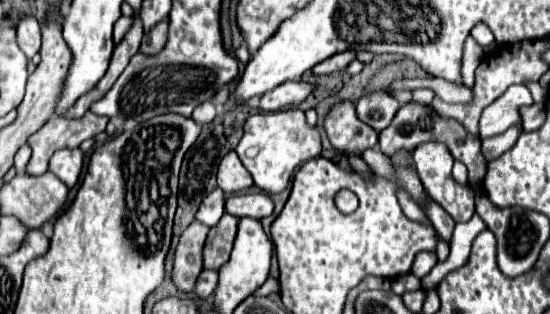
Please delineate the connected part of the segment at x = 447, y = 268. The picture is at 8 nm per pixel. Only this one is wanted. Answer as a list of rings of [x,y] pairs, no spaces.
[[[477,214],[473,216],[471,222],[456,223],[449,245],[449,258],[445,262],[437,262],[437,266],[433,268],[433,272],[429,272],[427,278],[421,280],[423,288],[435,288],[437,282],[441,282],[445,278],[445,274],[463,268],[467,264],[467,260],[469,260],[473,240],[483,230],[485,230],[485,224],[479,220]]]

